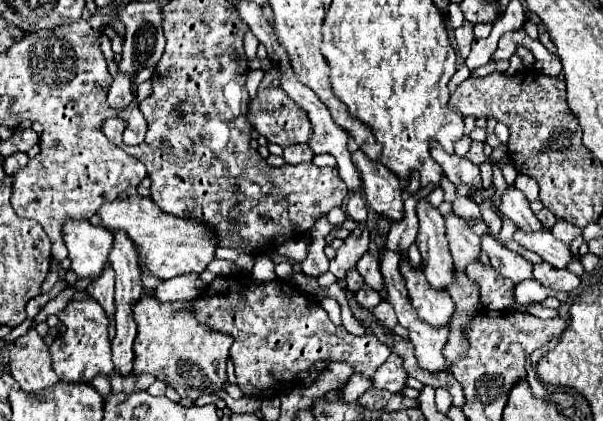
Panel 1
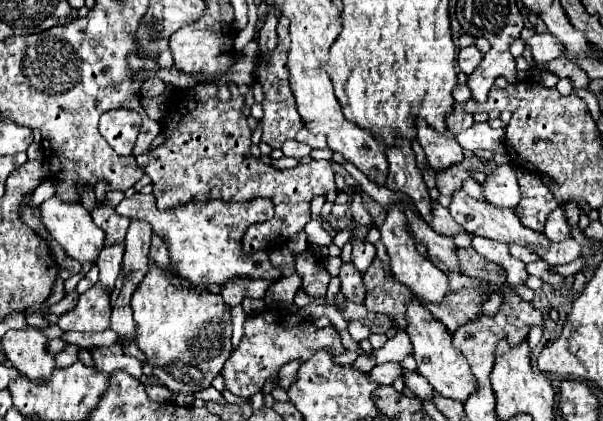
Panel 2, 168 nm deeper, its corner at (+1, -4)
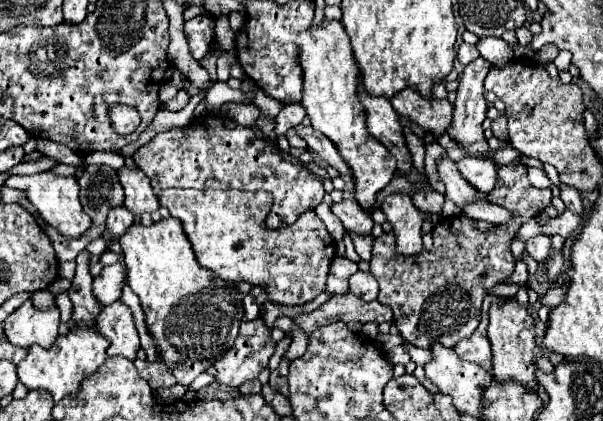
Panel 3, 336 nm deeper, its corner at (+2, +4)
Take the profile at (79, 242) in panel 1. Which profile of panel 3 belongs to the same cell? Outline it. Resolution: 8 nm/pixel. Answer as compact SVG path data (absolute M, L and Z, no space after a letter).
M40 172L34 176L8 176L4 184L10 188L16 188L16 190L20 190L20 188L26 190L26 198L40 212L40 216L48 222L48 226L52 226L66 238L80 238L92 226L90 216L82 210L82 204L78 200L80 186L78 186L76 178L72 178L72 176L64 178L64 176L56 176L52 172Z

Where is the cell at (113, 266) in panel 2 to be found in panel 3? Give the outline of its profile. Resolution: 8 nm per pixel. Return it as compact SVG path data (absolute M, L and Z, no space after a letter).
M122 206L122 208L112 208L106 220L106 232L104 232L104 240L106 246L110 248L110 244L114 240L120 240L120 236L134 224L134 216Z

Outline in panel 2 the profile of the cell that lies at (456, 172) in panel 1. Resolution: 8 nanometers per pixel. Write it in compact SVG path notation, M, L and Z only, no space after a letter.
M417 118L415 124L417 124L417 142L425 150L431 168L449 168L463 160L463 148L449 130L439 134L437 130L429 128L429 124L425 124L425 120L421 118Z

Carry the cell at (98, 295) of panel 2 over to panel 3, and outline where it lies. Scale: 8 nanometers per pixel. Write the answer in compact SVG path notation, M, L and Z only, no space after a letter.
M116 262L112 266L106 266L98 278L94 278L94 296L102 306L108 306L120 298L122 282L126 276L124 264Z

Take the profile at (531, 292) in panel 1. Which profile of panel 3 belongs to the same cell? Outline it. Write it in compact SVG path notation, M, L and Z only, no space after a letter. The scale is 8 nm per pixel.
M392 194L384 200L382 212L392 226L396 236L396 252L404 256L414 256L424 250L420 226L424 222L424 212L418 212L412 198L406 194Z

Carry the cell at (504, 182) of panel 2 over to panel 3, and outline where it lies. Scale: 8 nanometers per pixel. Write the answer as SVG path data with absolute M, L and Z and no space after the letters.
M464 156L460 162L456 162L460 174L480 192L492 192L496 188L498 180L498 164L492 160L478 160Z

